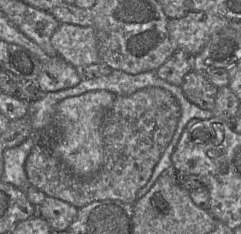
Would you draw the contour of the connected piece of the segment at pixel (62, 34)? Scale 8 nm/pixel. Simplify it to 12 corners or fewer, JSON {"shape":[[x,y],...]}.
{"shape":[[60,23],[51,43],[78,69],[100,61],[92,26]]}

